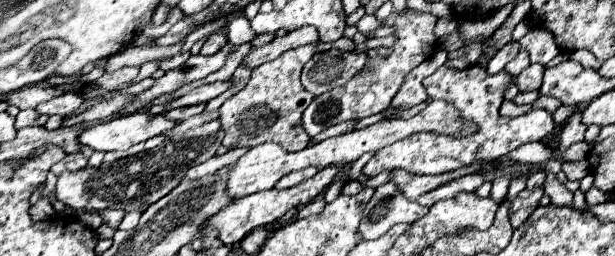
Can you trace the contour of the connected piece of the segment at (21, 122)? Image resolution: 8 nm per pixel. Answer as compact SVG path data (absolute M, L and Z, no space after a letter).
M24 110L24 112L20 112L20 114L16 116L16 128L20 130L20 128L26 128L26 126L36 126L36 124L44 126L46 120L48 120L48 118L42 116L42 114L38 114L36 110Z

